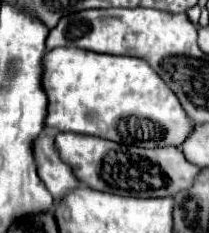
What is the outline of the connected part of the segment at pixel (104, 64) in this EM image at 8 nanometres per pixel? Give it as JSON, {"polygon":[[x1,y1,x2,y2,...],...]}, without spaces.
{"polygon":[[55,48,51,52,47,52,43,56,43,90,47,94,47,118,45,118,45,126,55,128,59,132,75,132,75,134,91,134,91,136,99,136,99,138,107,138,119,144,133,144,133,146,143,146,143,148,159,148,159,146,181,146,183,140,187,138,187,134,191,132,191,120,183,114,183,108,179,106,179,100,175,98,175,94,171,92,171,88,159,78,159,74,141,58,133,58,133,56,107,56,107,54,97,54,97,52,89,52,89,50,81,50,81,48]]}

